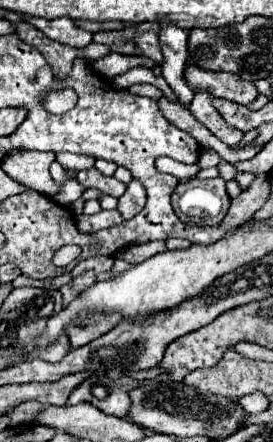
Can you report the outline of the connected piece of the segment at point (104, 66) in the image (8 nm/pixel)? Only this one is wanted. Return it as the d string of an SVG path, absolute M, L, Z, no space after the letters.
M111 53L111 55L103 57L103 59L93 61L93 71L99 71L101 75L105 75L109 79L115 77L115 75L127 73L133 67L147 67L147 69L151 69L153 61L145 59L145 57L127 57L127 55L119 55L119 53Z

